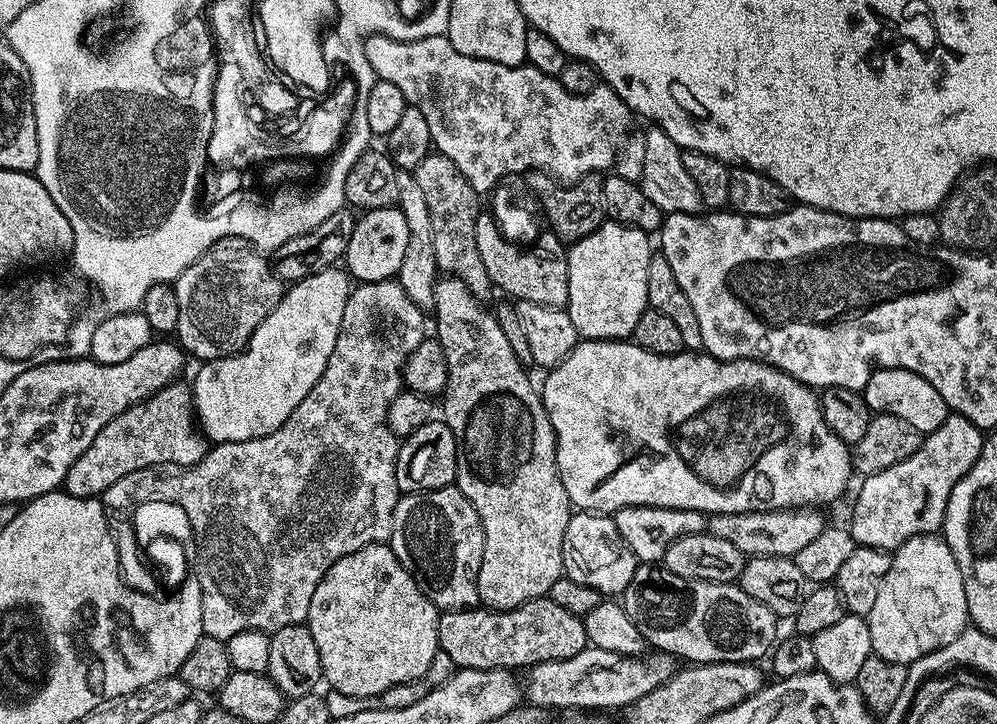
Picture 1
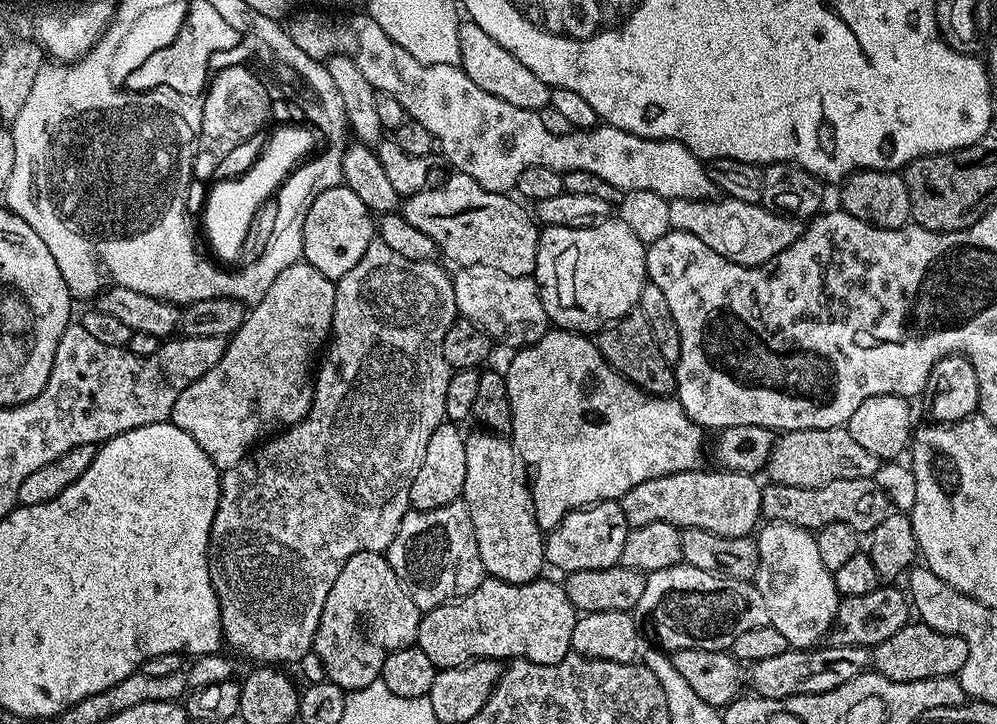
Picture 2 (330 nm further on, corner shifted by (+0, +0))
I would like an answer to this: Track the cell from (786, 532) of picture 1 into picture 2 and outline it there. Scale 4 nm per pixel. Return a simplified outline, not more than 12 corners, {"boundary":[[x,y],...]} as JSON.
{"boundary":[[875,479],[817,488],[768,482],[765,521],[871,534],[888,516]]}

